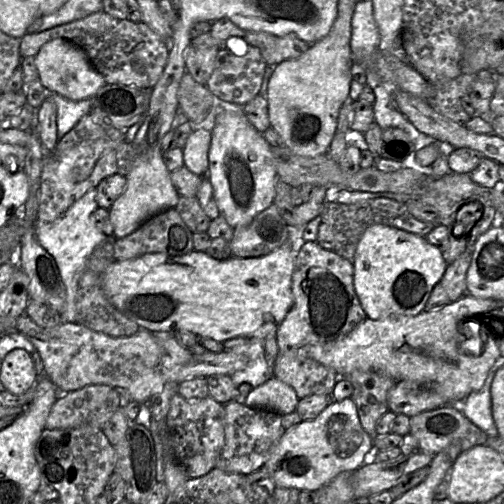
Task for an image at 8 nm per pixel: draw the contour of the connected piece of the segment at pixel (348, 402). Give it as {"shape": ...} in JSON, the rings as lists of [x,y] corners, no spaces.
{"shape":[[[351,397],[331,403],[314,419],[286,429],[264,467],[276,487],[316,491],[344,471],[356,471],[374,453],[374,439],[363,429]]]}

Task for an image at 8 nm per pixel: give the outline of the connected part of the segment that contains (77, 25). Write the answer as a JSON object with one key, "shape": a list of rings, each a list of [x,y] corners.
{"shape":[[[103,10],[46,31],[25,34],[20,38],[21,57],[37,55],[45,43],[56,38],[66,39],[80,47],[106,84],[151,90],[160,79],[168,61],[168,48],[147,24],[116,19]]]}

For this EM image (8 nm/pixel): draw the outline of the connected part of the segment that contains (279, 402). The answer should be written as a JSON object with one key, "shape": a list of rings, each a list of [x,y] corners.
{"shape":[[[271,377],[253,390],[244,399],[244,404],[253,408],[269,409],[281,415],[296,411],[299,398],[295,390],[276,377]]]}

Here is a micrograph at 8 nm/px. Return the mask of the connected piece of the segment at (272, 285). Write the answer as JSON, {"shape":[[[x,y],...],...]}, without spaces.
{"shape":[[[304,202],[294,208],[293,225],[289,226],[289,237],[275,251],[260,257],[239,258],[231,256],[218,260],[204,251],[191,251],[183,256],[148,253],[129,260],[115,260],[105,270],[103,289],[111,303],[126,317],[135,321],[140,329],[151,332],[189,331],[198,337],[224,342],[236,337],[275,336],[277,327],[293,306],[291,289],[292,274],[296,258],[304,244],[303,230],[308,222],[320,216],[323,203]]]}

